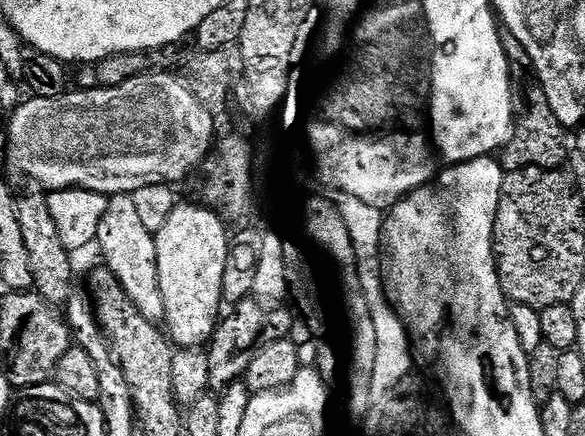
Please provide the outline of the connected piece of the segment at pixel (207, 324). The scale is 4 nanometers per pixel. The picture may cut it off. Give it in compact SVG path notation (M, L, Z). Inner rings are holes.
M181 203L173 209L162 230L155 233L156 269L158 286L164 303L164 320L167 335L173 345L185 348L200 348L211 341L222 309L222 270L226 266L226 254L230 247L228 232L219 215L207 206L195 208L192 204Z

